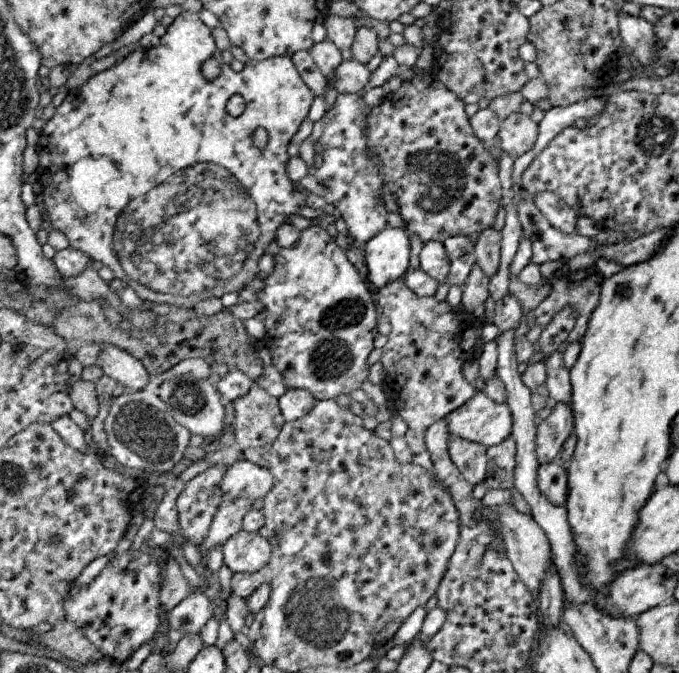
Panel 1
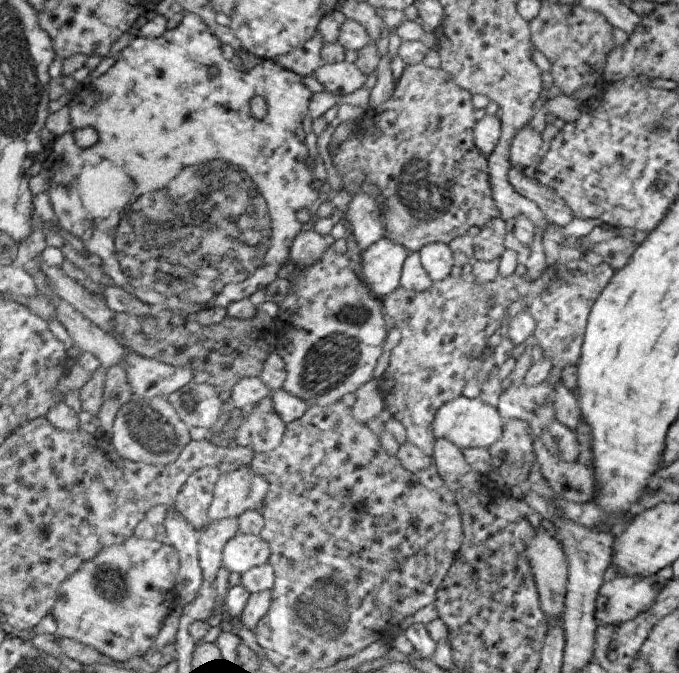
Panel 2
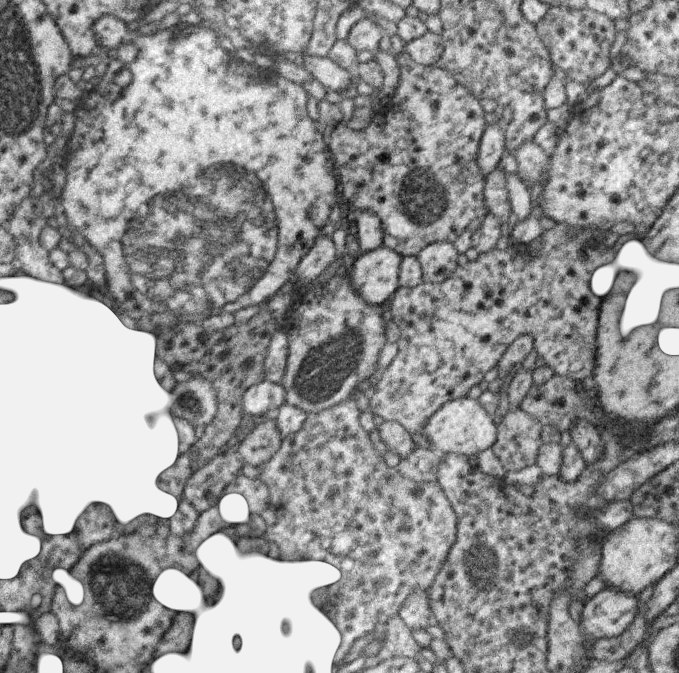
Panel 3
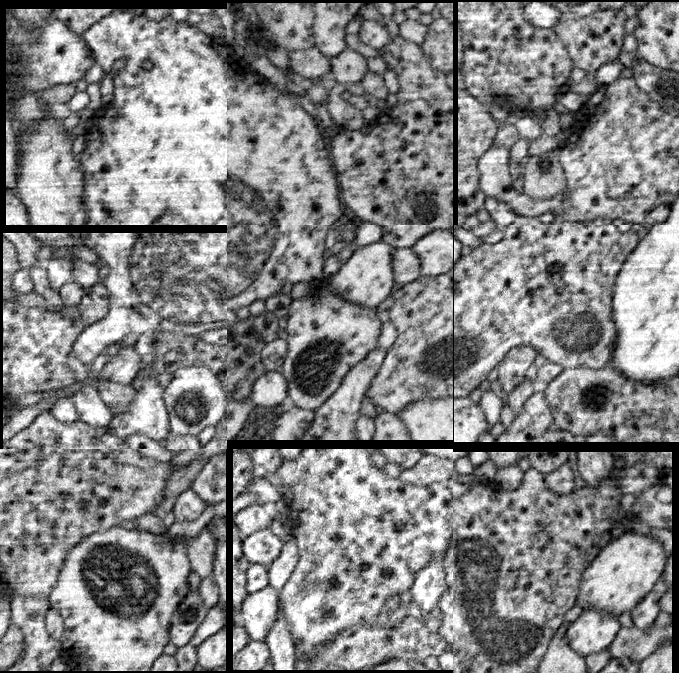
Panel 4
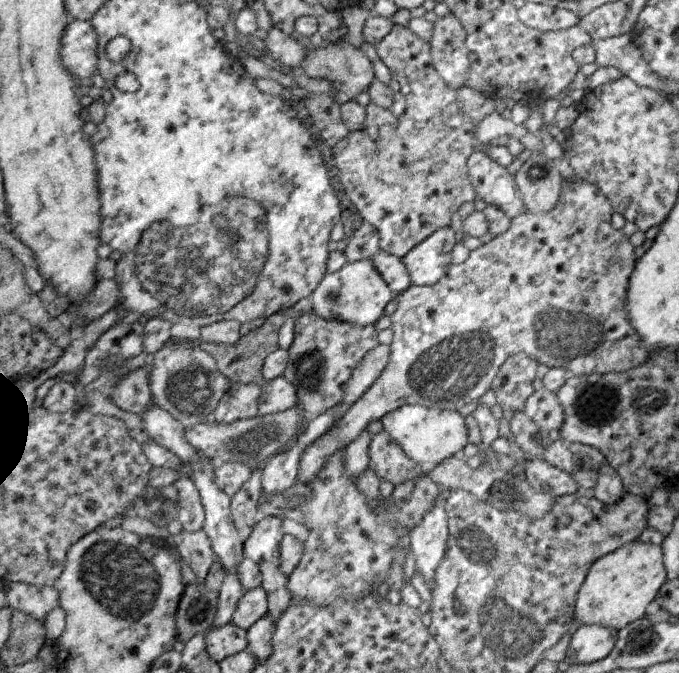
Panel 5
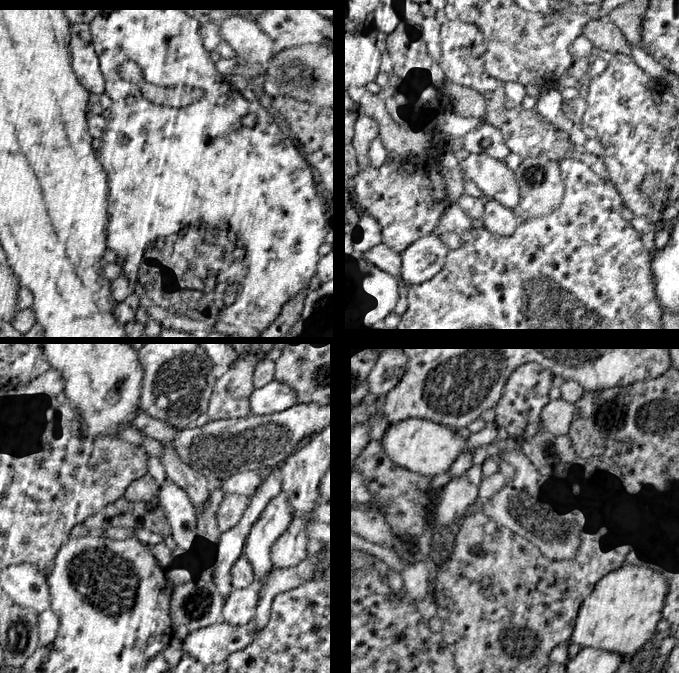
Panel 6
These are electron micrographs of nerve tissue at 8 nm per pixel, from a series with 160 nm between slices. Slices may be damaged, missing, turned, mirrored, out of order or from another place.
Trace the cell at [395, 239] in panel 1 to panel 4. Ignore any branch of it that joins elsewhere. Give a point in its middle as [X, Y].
[368, 279]

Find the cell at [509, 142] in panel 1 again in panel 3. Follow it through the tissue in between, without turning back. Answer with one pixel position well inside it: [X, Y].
[534, 166]

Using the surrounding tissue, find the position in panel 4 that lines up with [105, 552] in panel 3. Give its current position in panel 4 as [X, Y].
[104, 549]

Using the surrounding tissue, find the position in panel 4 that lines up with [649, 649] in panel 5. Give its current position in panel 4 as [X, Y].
[641, 652]

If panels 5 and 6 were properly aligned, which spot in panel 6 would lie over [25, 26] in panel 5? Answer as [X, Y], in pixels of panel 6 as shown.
[18, 35]

